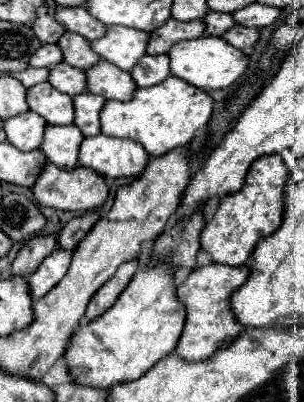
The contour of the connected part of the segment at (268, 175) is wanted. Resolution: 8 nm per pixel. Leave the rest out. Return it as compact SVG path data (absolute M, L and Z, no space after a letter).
M280 154L260 156L252 162L246 182L240 192L224 196L214 218L200 234L202 250L208 252L212 262L226 266L242 266L248 262L256 242L270 236L282 224L284 214L284 188L288 184L288 166Z

